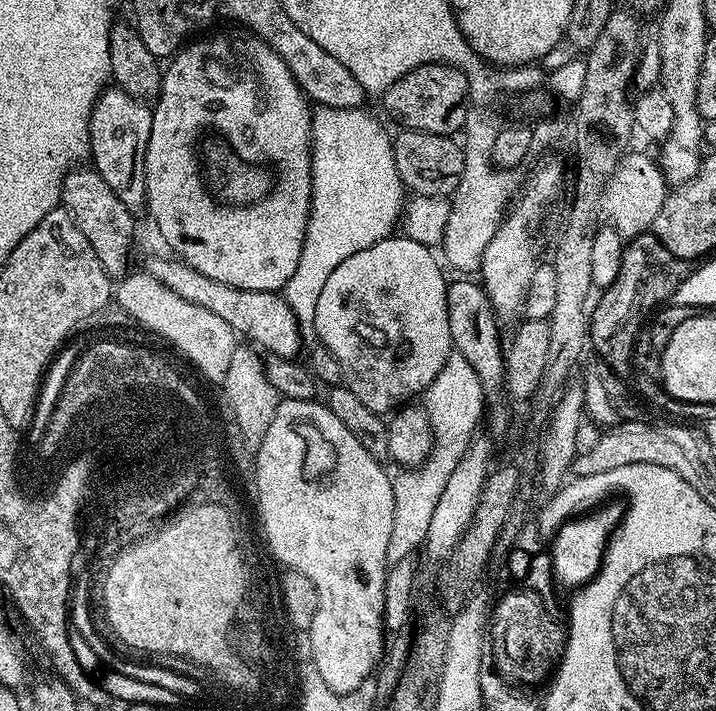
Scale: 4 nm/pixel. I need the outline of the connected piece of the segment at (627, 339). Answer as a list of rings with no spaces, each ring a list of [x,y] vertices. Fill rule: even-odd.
[[[651,231],[631,237],[625,243],[622,266],[618,266],[618,278],[614,278],[614,282],[610,282],[610,286],[597,295],[600,296],[597,300],[595,297],[588,322],[591,351],[593,348],[596,351],[593,353],[599,360],[606,362],[614,374],[631,377],[631,372],[634,372],[636,338],[645,327],[649,319],[647,316],[673,299],[675,291],[693,269],[689,261],[670,254],[670,250],[666,250],[666,246],[662,246],[662,242]]]

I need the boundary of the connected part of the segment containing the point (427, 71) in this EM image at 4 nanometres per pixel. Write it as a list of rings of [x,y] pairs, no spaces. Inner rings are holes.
[[[423,64],[398,78],[382,94],[384,108],[400,123],[401,129],[413,128],[430,134],[442,134],[443,136],[455,137],[461,131],[466,122],[466,114],[469,103],[466,74],[450,64]]]

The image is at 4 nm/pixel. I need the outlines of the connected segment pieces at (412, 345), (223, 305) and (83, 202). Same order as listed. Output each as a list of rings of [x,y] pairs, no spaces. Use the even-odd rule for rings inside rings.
[[[393,234],[366,250],[358,250],[358,254],[350,254],[350,258],[326,278],[326,287],[318,298],[318,310],[314,310],[316,340],[338,358],[344,384],[375,412],[391,413],[407,405],[411,396],[419,397],[453,355],[450,318],[446,314],[449,281],[444,280],[441,261],[436,261],[432,253],[431,247],[404,234]]]
[[[168,256],[154,257],[146,266],[146,272],[162,285],[176,292],[178,296],[188,302],[196,303],[222,318],[228,326],[233,328],[237,337],[251,342],[257,349],[263,350],[271,356],[281,356],[287,360],[301,355],[299,352],[302,341],[298,318],[294,314],[294,310],[290,310],[290,306],[285,302],[280,292],[238,290],[234,286],[226,286],[226,282],[214,282],[214,278],[206,278],[206,274],[194,270],[194,266],[184,263],[179,258]]]
[[[77,166],[64,180],[60,199],[63,207],[76,219],[78,230],[86,234],[94,254],[98,254],[98,262],[102,262],[108,277],[123,277],[130,268],[128,259],[132,256],[132,235],[136,232],[137,217],[124,205],[122,198],[118,198],[118,194],[114,194],[114,190],[110,190],[110,186],[102,182],[95,168]]]

